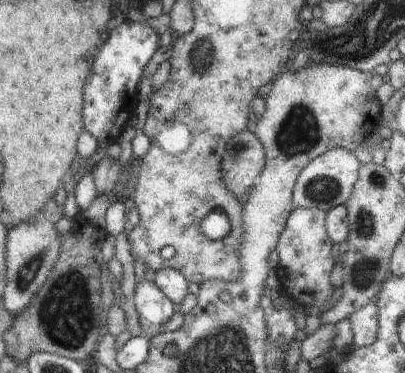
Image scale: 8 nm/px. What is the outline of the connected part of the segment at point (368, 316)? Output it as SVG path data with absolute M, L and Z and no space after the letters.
M375 302L369 303L360 307L356 312L353 312L346 321L350 323L350 330L353 333L353 346L365 347L375 343L378 336L378 307Z

